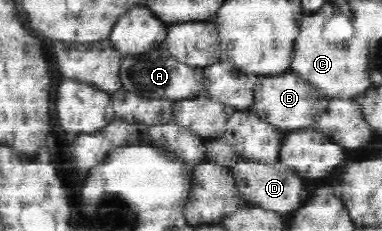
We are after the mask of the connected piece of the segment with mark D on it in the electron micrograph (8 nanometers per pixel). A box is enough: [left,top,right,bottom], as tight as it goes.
[230,160,305,212]

